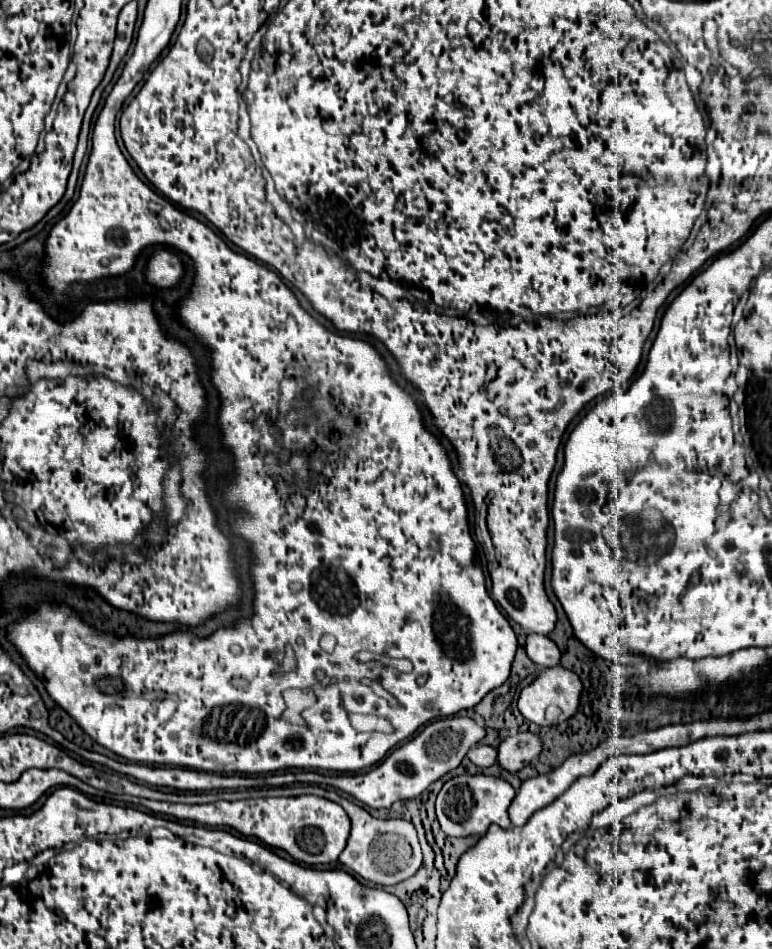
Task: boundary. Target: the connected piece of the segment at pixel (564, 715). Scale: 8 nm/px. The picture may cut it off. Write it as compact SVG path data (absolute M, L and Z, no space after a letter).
M553 667L545 669L531 685L521 691L517 707L527 721L551 725L545 711L547 707L555 705L561 709L561 715L555 723L563 723L577 713L581 691L581 679L573 671L567 671L565 667Z

